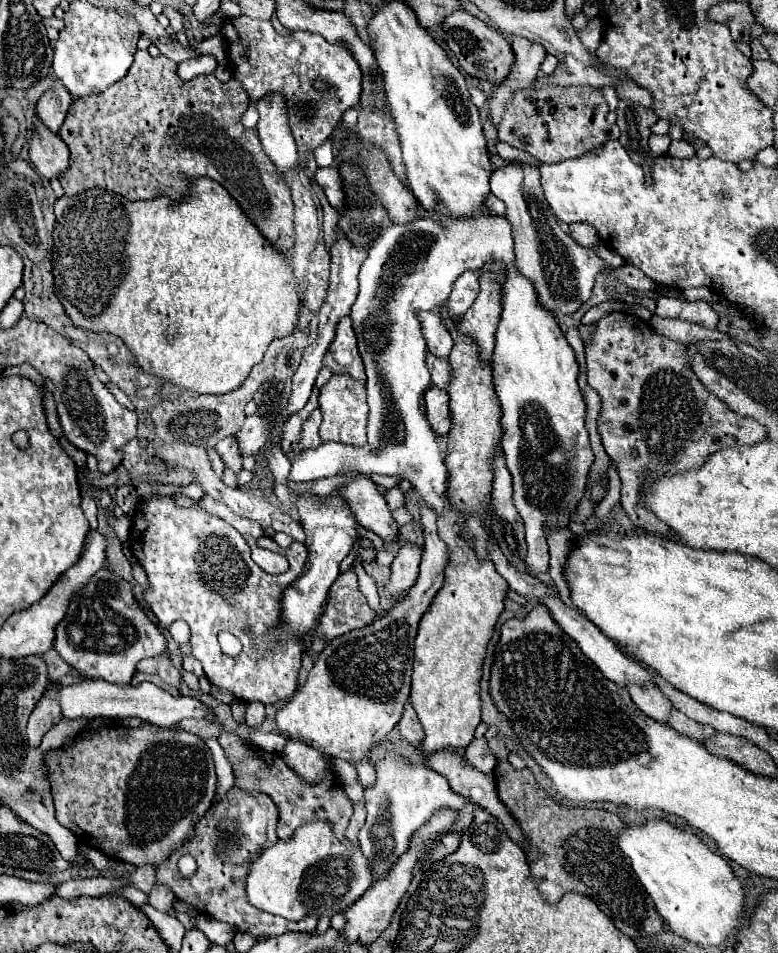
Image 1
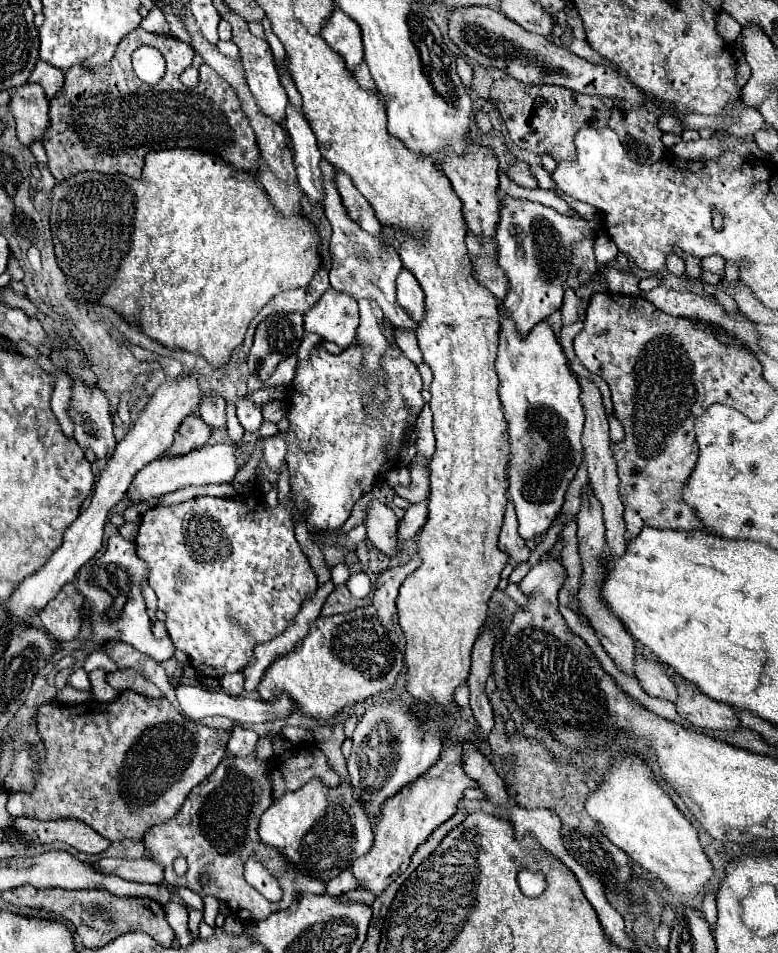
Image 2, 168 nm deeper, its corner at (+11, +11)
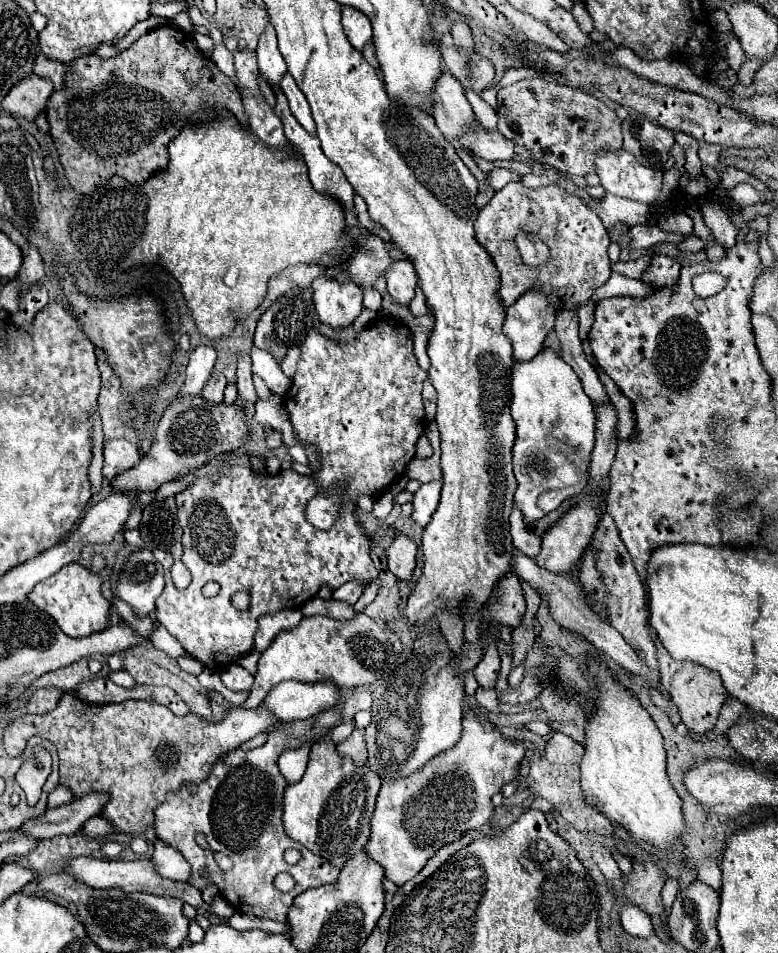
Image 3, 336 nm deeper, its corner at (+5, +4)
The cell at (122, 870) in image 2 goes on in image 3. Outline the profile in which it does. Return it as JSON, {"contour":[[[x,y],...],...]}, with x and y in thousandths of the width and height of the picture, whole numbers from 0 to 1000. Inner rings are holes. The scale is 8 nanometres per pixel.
{"contour":[[[199,884],[199,896],[197,896],[197,909],[199,909],[199,915],[207,919],[207,921],[217,921],[217,923],[233,923],[233,925],[240,925],[243,917],[246,917],[246,911],[240,907],[240,902],[222,890],[217,888],[210,888],[207,884]]]}

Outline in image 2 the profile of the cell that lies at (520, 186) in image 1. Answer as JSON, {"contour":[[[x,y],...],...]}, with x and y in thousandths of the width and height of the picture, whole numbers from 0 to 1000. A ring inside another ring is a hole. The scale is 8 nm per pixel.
{"contour":[[[641,205],[644,230],[639,238],[641,278],[654,293],[654,307],[647,316],[649,328],[659,335],[662,345],[675,354],[693,337],[701,337],[724,318],[724,295],[731,284],[737,253],[765,244],[765,232],[729,228],[695,213]]]}

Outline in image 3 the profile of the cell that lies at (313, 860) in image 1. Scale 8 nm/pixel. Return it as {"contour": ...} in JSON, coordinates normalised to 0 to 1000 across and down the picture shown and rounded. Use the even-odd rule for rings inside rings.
{"contour":[[[410,774],[400,785],[392,814],[384,821],[371,823],[366,829],[361,856],[366,875],[374,881],[395,888],[402,896],[418,898],[423,907],[431,907],[431,911],[438,913],[451,898],[469,892],[487,827],[490,818],[477,806],[459,806],[449,795],[433,793],[431,781],[423,774]]]}

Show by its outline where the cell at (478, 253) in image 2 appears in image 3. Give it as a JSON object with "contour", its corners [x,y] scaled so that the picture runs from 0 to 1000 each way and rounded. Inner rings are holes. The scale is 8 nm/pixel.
{"contour":[[[654,191],[636,201],[629,214],[616,222],[616,229],[611,231],[611,252],[626,262],[644,288],[641,308],[649,313],[649,321],[662,319],[677,302],[698,302],[716,325],[739,325],[757,317],[762,304],[775,300],[785,288],[785,273],[780,269],[785,250],[780,241],[765,222],[742,206],[729,206],[724,197],[703,195],[677,199],[667,191]],[[670,239],[675,243],[690,241],[693,248],[701,250],[701,256],[708,260],[708,277],[677,281],[670,275],[659,252]]]}

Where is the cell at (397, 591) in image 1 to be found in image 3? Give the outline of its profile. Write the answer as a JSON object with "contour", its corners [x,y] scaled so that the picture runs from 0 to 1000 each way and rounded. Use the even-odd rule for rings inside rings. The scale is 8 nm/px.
{"contour":[[[567,504],[544,508],[544,510],[533,516],[528,546],[531,546],[536,552],[546,554],[546,552],[551,550],[557,537],[559,537],[562,531],[564,531],[564,520],[567,520]]]}

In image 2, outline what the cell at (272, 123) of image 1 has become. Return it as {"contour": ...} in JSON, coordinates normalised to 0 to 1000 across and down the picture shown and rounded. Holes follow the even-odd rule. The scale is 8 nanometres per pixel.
{"contour":[[[294,14],[292,20],[299,26],[299,43],[307,49],[310,64],[312,64],[315,79],[317,79],[317,87],[320,87],[320,93],[325,95],[328,104],[330,104],[333,114],[341,121],[346,121],[353,129],[364,129],[366,127],[366,112],[369,112],[369,98],[366,98],[364,89],[359,87],[359,79],[356,79],[356,72],[353,72],[353,66],[351,66],[351,56],[346,51],[346,45],[341,41],[333,41],[328,37],[323,37],[317,24],[310,18],[297,18],[297,14]]]}

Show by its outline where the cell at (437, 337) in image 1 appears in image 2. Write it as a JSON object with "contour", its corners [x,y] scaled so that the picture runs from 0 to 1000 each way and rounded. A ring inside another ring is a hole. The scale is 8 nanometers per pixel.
{"contour":[[[515,282],[515,286],[510,289],[510,318],[526,328],[526,333],[531,333],[531,337],[541,337],[546,326],[546,312],[536,293],[523,282]]]}

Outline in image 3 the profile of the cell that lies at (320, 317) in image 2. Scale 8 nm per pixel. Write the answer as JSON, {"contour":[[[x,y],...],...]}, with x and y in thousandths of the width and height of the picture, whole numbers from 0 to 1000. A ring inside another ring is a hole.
{"contour":[[[413,290],[402,296],[402,304],[407,336],[431,346],[449,344],[467,325],[467,306],[451,296],[436,298],[428,292]]]}

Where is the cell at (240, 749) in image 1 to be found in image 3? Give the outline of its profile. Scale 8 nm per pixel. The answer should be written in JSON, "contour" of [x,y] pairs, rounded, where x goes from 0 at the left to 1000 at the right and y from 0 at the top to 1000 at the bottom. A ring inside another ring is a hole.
{"contour":[[[454,766],[454,770],[433,783],[438,795],[451,795],[456,804],[467,804],[472,797],[472,787],[467,779],[467,766]]]}

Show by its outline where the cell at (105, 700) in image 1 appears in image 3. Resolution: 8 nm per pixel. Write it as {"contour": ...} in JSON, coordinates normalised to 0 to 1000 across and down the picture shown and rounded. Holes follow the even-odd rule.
{"contour":[[[364,716],[346,726],[338,743],[348,747],[359,758],[395,756],[431,741],[436,730],[438,726],[425,716],[418,718]]]}

